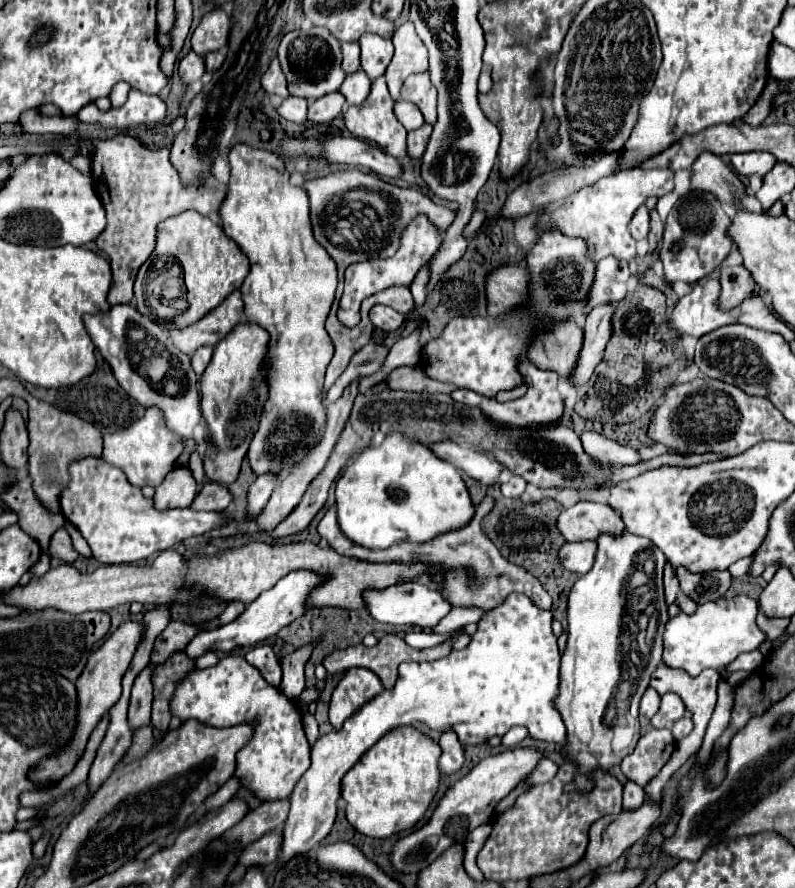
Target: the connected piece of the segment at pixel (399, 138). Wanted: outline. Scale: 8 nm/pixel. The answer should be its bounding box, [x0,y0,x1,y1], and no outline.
[343,75,407,159]

